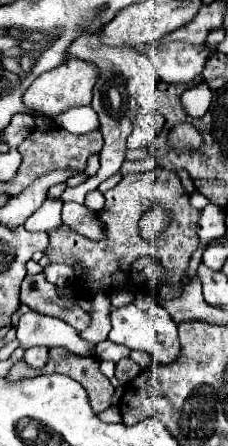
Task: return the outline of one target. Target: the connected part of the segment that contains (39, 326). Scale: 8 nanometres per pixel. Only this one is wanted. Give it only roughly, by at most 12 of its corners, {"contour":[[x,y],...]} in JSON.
{"contour":[[36,310],[20,316],[22,348],[64,346],[94,354],[72,326]]}

